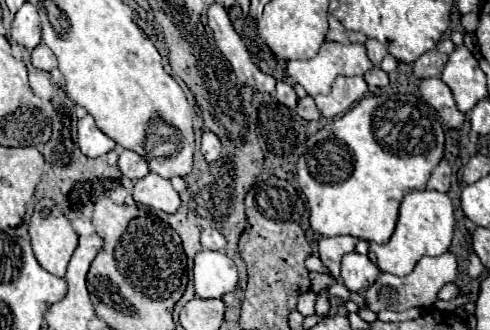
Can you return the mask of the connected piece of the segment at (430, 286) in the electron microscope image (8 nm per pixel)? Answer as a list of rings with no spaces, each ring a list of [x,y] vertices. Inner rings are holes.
[[[444,253],[440,257],[422,257],[414,267],[414,271],[406,277],[380,273],[376,283],[366,291],[364,299],[366,305],[376,313],[382,309],[406,311],[410,307],[428,307],[436,301],[436,295],[442,289],[442,285],[456,281],[456,277],[458,277],[458,269],[456,269],[456,257],[452,253]]]

